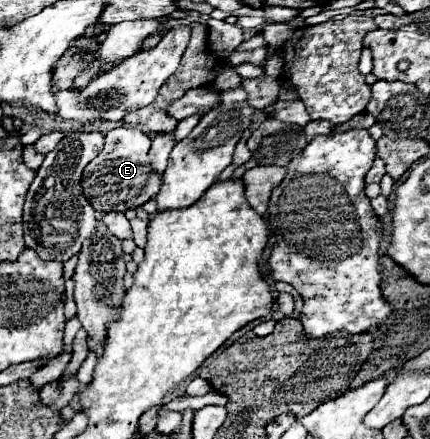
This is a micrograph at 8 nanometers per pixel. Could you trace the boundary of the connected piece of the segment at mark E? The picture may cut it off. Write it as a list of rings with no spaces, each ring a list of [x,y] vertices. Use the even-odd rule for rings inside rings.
[[[116,127],[108,131],[104,149],[84,167],[82,173],[82,191],[98,213],[136,209],[158,193],[160,177],[150,169],[148,149],[150,137],[140,129]]]

